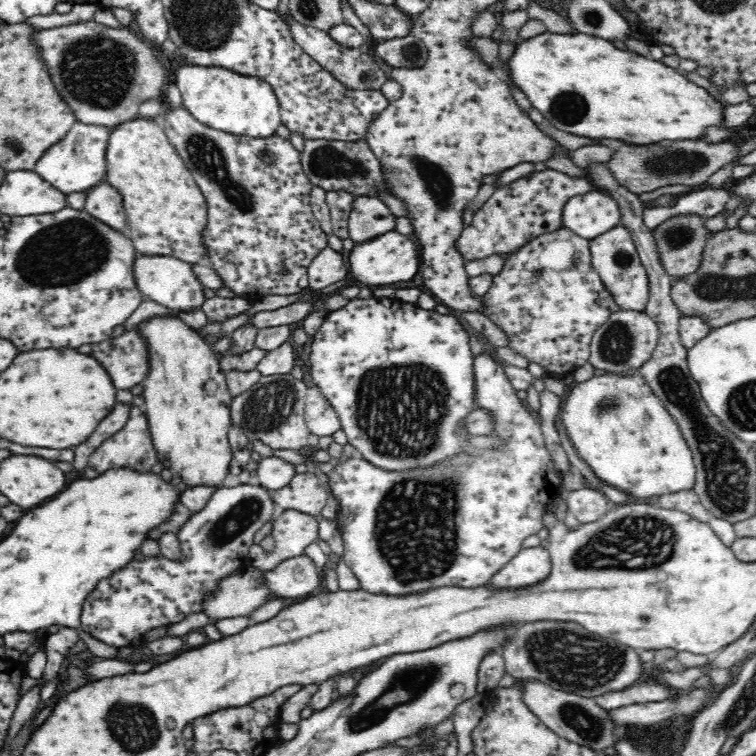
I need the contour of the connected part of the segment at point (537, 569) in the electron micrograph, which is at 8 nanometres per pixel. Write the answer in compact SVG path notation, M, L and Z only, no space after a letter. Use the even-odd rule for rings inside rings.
M546 545L523 548L488 582L494 591L524 591L542 585L551 575L552 563Z

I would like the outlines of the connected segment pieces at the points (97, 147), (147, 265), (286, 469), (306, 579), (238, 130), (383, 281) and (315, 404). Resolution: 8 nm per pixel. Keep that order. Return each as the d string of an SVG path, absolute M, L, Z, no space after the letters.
M77 121L62 140L45 150L33 171L66 194L88 191L105 180L110 134L111 129L102 125Z
M137 256L134 260L134 278L141 294L148 300L168 308L171 312L194 312L203 310L206 287L192 269L193 264L173 256Z
M266 458L252 466L254 482L274 492L284 488L297 476L296 466L282 458Z
M303 554L285 559L264 575L278 598L308 598L322 584L320 570Z
M185 64L177 70L175 83L184 100L182 105L191 115L194 115L196 120L206 124L207 127L226 131L232 135L266 138L276 133L278 126L283 123L280 104L274 89L272 89L270 83L259 79L257 76L240 74L224 67L199 67Z
M398 231L386 232L365 244L356 245L349 254L352 276L364 285L375 287L390 286L396 282L408 282L420 271L421 254L417 241L409 236L402 235Z
M318 387L307 389L304 400L304 420L312 434L332 436L341 429L338 413Z

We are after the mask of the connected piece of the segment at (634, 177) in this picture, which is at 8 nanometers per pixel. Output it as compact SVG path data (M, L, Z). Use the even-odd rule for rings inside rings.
M700 138L698 140L678 140L670 148L656 146L652 150L644 150L640 146L622 146L618 154L614 156L614 160L610 160L607 166L622 186L637 195L654 192L670 184L702 186L710 176L714 176L720 168L724 168L736 158L736 154L740 152L740 146L741 144L736 141L708 144Z

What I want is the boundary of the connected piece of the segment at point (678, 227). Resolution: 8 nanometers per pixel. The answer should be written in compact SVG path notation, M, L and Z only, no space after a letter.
M694 214L676 216L652 232L666 273L688 276L702 266L702 254L711 235L704 228L705 220Z

